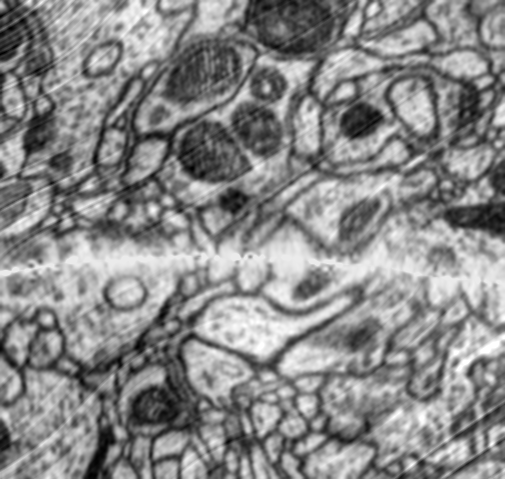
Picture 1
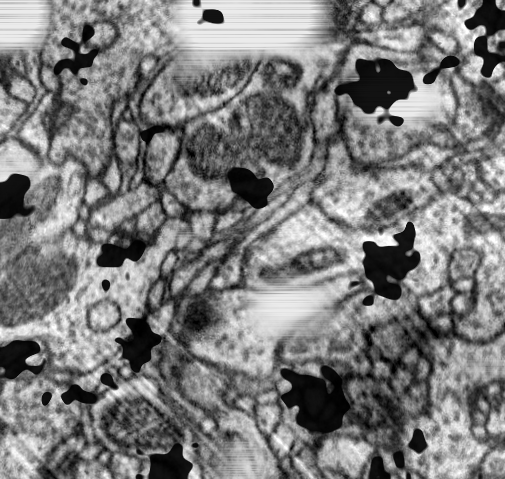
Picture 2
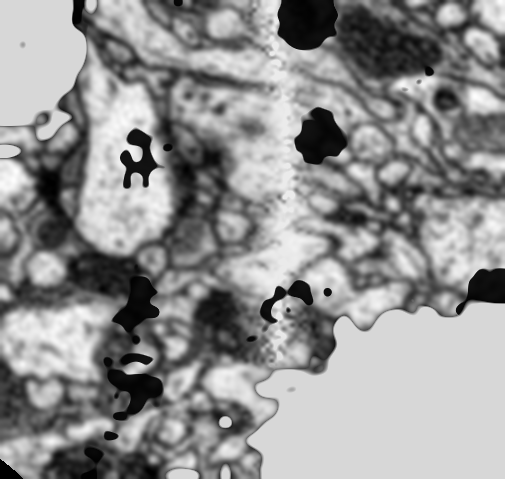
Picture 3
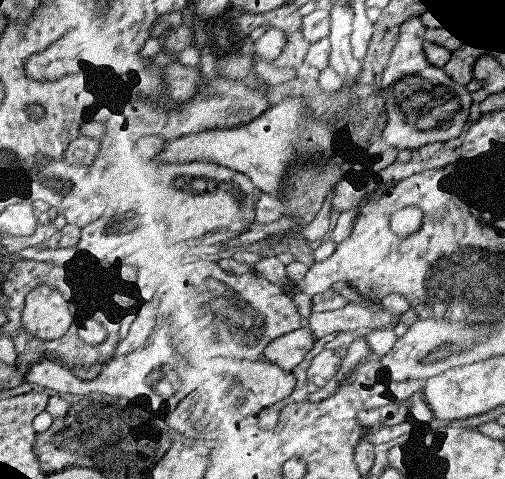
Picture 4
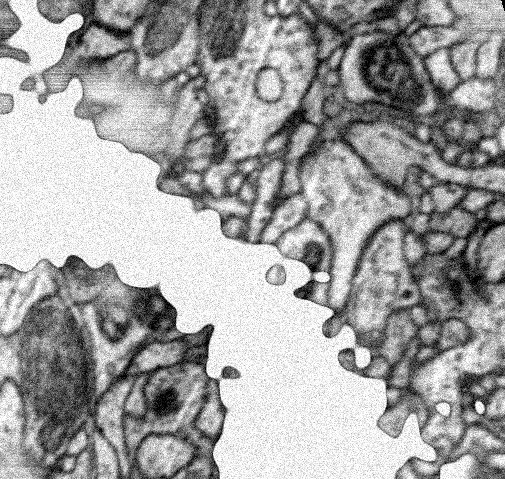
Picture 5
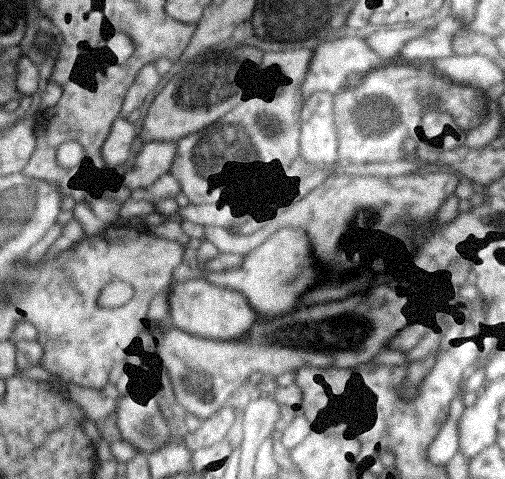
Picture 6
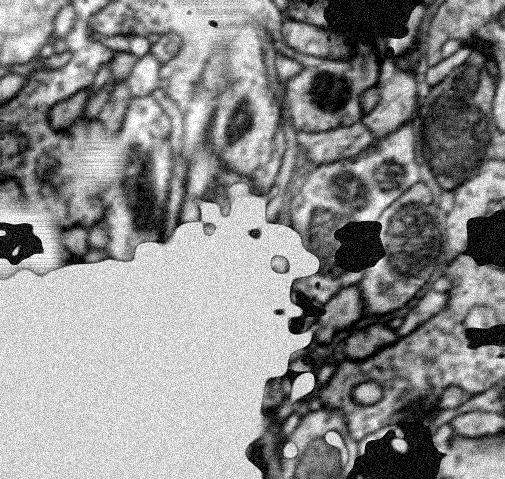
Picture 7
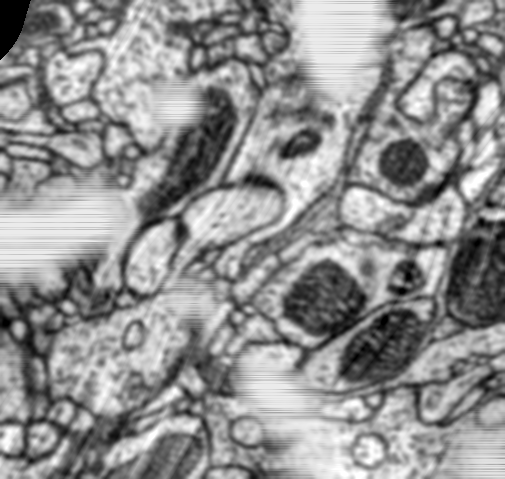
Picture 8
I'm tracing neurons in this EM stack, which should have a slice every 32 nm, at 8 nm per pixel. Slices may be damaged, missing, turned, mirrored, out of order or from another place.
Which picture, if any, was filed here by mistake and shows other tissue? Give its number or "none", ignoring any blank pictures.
3

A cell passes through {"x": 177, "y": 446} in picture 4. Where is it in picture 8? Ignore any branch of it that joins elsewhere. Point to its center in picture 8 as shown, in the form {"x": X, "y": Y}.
{"x": 433, "y": 363}

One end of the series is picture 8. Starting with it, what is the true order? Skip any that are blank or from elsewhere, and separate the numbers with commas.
8, 6, 7, 1, 5, 2, 4

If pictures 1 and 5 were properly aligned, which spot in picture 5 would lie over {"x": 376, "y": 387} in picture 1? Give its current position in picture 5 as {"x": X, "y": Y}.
{"x": 435, "y": 297}

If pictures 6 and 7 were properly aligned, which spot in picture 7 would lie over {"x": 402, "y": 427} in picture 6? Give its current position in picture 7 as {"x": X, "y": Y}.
{"x": 26, "y": 128}

